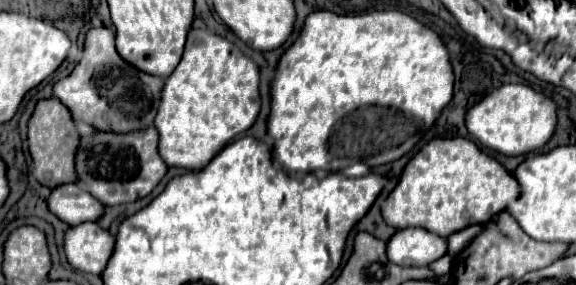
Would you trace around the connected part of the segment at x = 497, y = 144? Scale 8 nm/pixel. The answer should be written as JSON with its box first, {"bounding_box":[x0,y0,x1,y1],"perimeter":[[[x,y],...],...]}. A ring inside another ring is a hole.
{"bounding_box":[465,84,555,156],"perimeter":[[[503,84],[465,112],[465,126],[469,134],[481,146],[507,156],[519,156],[541,148],[555,132],[555,124],[555,104],[547,96],[523,84]]]}

